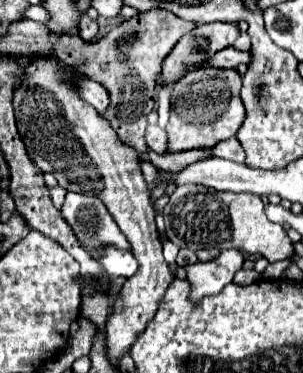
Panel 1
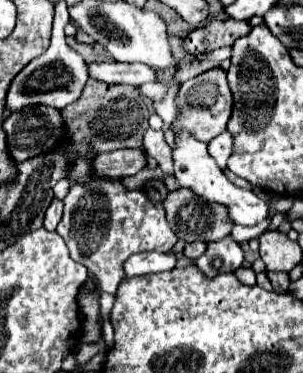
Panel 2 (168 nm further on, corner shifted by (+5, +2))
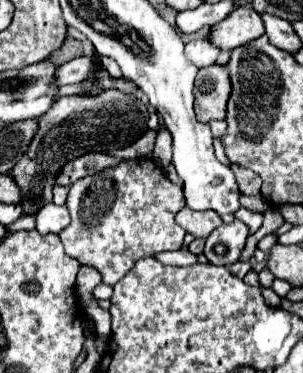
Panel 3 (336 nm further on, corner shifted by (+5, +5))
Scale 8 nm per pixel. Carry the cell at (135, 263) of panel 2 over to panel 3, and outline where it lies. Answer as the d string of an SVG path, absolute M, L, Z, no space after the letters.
M189 250L159 252L159 254L155 254L155 260L159 260L161 264L169 264L169 266L191 266L191 264L197 262L195 254L191 254Z

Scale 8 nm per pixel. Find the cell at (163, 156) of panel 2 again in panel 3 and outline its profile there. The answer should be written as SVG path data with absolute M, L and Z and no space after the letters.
M159 130L155 134L153 154L155 154L155 162L161 168L167 168L171 164L171 134L167 130Z

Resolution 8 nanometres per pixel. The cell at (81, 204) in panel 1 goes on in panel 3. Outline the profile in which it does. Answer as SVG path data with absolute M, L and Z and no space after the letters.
M125 160L117 168L107 168L71 184L67 196L71 224L63 228L59 238L67 256L99 270L103 282L115 286L135 260L183 246L185 230L175 224L175 214L183 206L183 190L169 182L153 160Z

